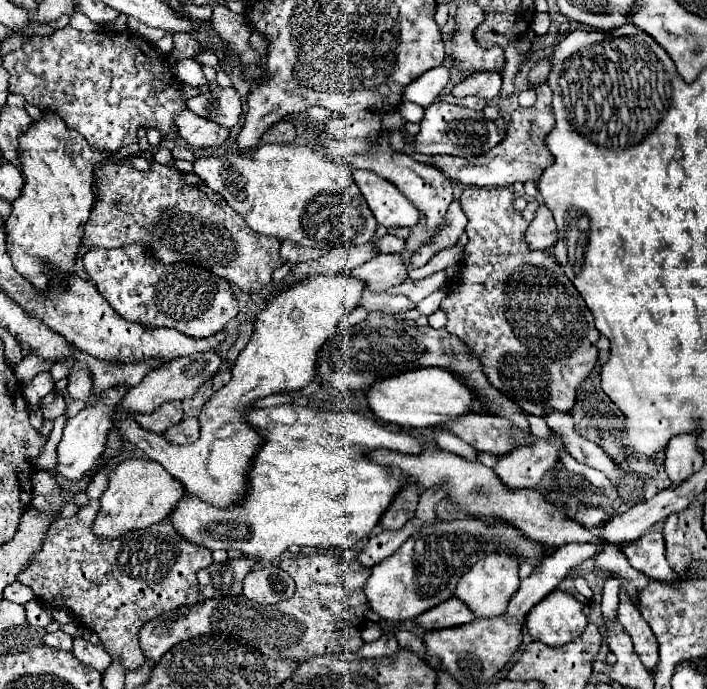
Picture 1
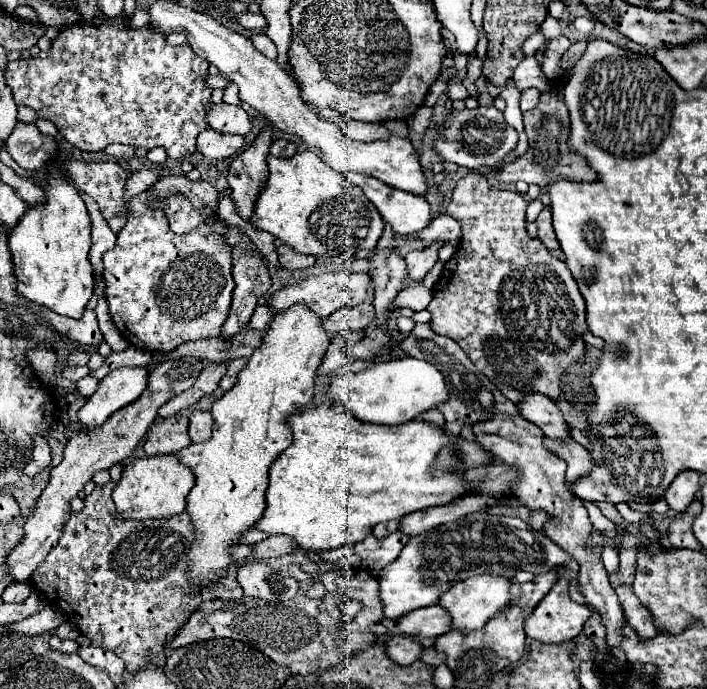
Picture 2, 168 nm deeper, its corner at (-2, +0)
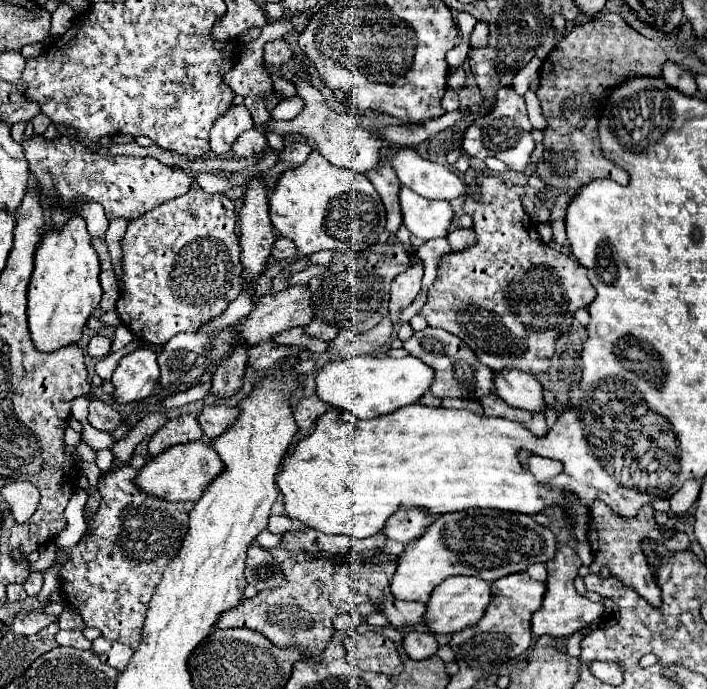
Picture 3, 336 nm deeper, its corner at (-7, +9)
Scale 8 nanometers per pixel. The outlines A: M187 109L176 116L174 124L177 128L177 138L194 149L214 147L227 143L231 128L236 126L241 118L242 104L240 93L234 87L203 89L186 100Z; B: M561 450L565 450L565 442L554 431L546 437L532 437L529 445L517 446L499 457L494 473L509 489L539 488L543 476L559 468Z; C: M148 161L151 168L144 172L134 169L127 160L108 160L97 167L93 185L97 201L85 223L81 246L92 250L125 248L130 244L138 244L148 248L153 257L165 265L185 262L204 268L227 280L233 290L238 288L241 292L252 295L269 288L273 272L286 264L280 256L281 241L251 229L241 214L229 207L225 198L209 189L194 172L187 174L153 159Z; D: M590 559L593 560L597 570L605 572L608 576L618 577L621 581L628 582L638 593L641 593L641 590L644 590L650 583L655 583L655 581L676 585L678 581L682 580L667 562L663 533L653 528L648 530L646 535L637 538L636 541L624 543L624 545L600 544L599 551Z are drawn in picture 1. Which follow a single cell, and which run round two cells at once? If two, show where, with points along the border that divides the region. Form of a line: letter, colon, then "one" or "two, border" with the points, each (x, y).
A: two, border (187, 109), (208, 119), (228, 129)
B: one
C: one
D: two, border (615, 547), (622, 552), (631, 565), (656, 580)

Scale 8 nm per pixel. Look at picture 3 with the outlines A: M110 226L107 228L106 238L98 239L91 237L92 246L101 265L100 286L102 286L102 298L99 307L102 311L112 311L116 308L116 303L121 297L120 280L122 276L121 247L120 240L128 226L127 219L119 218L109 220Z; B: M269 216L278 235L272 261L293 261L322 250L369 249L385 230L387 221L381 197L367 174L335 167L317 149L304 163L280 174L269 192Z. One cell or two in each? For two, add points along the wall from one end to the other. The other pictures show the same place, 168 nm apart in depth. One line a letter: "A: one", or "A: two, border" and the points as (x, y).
A: two, border (105, 240), (115, 275), (119, 280)
B: two, border (278, 235), (286, 236), (293, 242), (297, 249), (297, 257)

